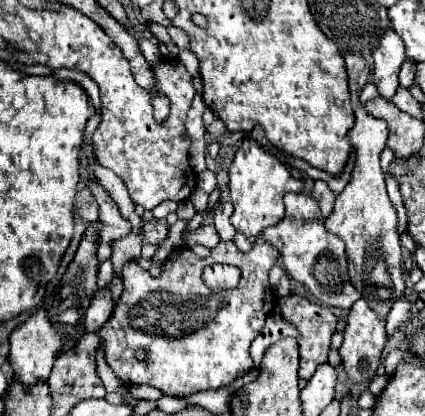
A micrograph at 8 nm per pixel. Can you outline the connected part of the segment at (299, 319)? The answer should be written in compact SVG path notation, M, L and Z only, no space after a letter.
M287 295L281 299L281 313L283 317L299 327L301 339L299 339L299 353L301 353L301 367L299 367L299 377L301 379L309 379L315 369L323 363L327 363L327 353L329 353L329 343L333 333L337 331L337 317L333 315L333 311L325 305L313 303L301 295Z

